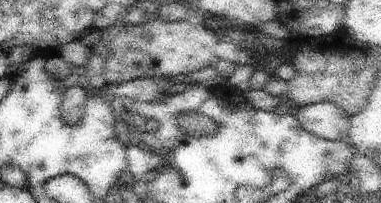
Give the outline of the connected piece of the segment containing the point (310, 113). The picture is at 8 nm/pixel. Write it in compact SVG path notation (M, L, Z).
M334 102L305 105L297 110L296 117L305 130L321 138L330 141L348 140L351 117Z

